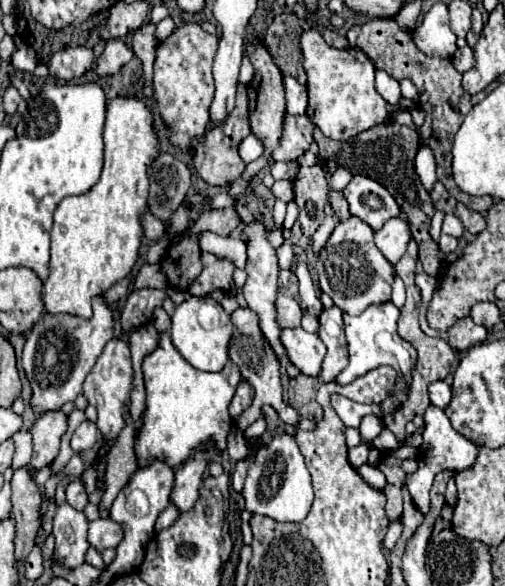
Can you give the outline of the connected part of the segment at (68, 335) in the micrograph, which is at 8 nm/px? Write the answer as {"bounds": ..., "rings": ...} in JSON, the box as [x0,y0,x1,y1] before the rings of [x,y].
{"bounds":[22,297,114,415],"rings":[[[102,297],[94,299],[92,309],[94,315],[90,321],[72,315],[42,315],[28,333],[22,367],[32,387],[30,405],[36,415],[42,415],[44,411],[58,411],[66,401],[74,401],[82,393],[82,383],[96,359],[102,355],[104,345],[114,337],[112,309],[102,301]]]}

